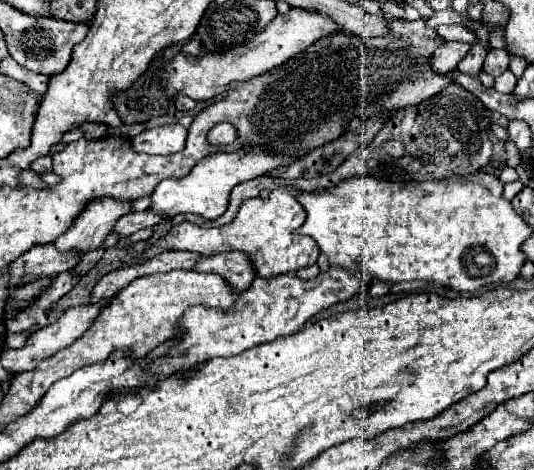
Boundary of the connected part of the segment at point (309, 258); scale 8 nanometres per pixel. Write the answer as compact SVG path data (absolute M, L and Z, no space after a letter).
M278 187L270 191L270 199L246 199L238 215L232 223L222 227L198 227L194 223L180 223L174 227L166 239L158 241L154 247L150 247L144 257L152 257L164 249L178 249L178 251L194 251L200 255L216 255L226 251L244 251L250 255L252 265L258 273L258 277L278 277L278 275L292 275L304 267L316 265L316 259L320 255L320 249L316 247L316 241L304 235L294 235L294 229L298 229L304 219L306 211L296 199L296 189L292 187Z

